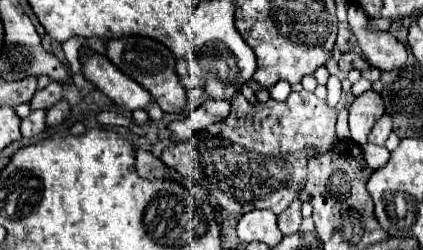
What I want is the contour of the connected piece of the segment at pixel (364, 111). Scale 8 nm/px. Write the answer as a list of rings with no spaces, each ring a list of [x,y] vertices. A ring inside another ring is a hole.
[[[370,89],[370,91],[354,97],[354,101],[350,105],[350,115],[348,115],[352,139],[356,143],[364,145],[370,129],[374,127],[374,123],[380,119],[382,113],[384,113],[384,99],[378,91]]]

